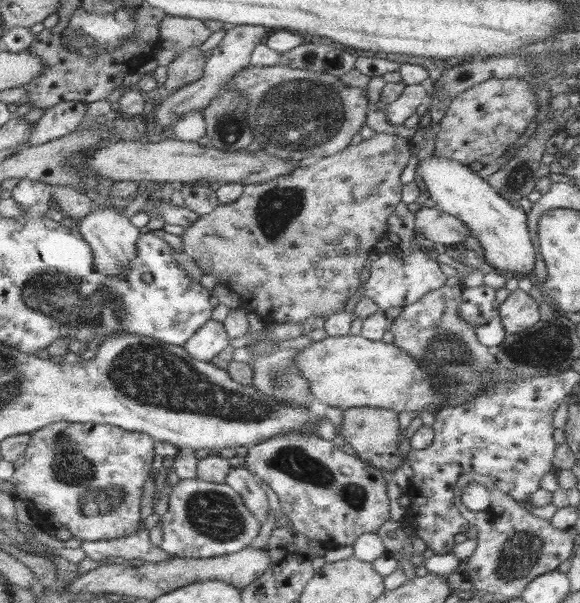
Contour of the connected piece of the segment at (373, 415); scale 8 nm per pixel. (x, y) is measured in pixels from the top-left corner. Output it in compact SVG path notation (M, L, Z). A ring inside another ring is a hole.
M354 407L345 409L343 413L342 427L336 431L353 450L358 458L374 465L374 467L394 472L404 464L404 457L398 450L398 434L400 434L400 422L398 411L387 408Z

